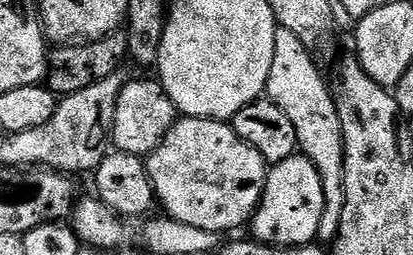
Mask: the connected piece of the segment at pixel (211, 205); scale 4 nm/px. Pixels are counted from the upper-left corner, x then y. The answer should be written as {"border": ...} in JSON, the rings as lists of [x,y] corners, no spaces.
{"border":[[[188,117],[178,118],[172,129],[167,133],[167,137],[163,137],[163,141],[154,149],[152,153],[145,159],[145,168],[149,174],[149,180],[153,183],[153,193],[159,207],[162,207],[164,214],[175,221],[183,221],[183,225],[195,225],[195,229],[207,229],[218,233],[226,233],[225,231],[233,231],[236,227],[241,227],[252,220],[253,214],[257,211],[259,201],[263,197],[263,189],[265,188],[265,177],[267,174],[267,164],[265,158],[260,155],[254,147],[247,145],[247,141],[243,141],[235,133],[235,129],[228,122],[220,119],[190,119]]]}

